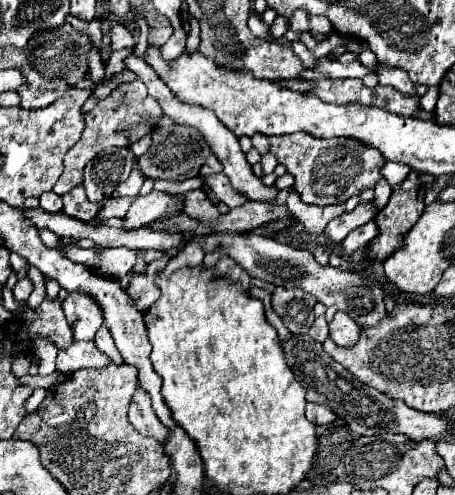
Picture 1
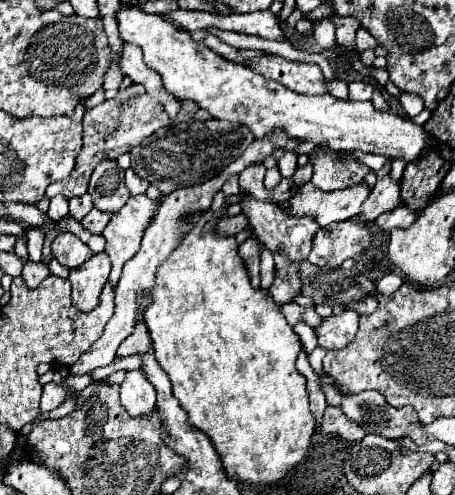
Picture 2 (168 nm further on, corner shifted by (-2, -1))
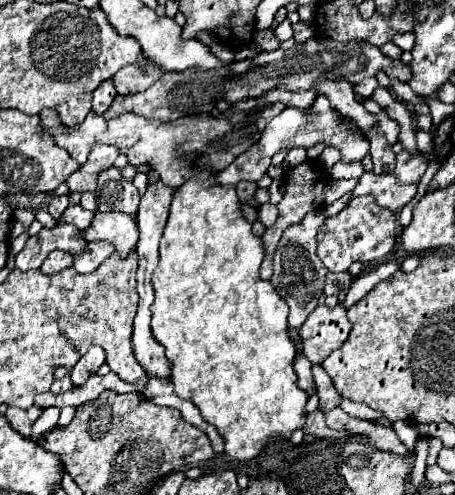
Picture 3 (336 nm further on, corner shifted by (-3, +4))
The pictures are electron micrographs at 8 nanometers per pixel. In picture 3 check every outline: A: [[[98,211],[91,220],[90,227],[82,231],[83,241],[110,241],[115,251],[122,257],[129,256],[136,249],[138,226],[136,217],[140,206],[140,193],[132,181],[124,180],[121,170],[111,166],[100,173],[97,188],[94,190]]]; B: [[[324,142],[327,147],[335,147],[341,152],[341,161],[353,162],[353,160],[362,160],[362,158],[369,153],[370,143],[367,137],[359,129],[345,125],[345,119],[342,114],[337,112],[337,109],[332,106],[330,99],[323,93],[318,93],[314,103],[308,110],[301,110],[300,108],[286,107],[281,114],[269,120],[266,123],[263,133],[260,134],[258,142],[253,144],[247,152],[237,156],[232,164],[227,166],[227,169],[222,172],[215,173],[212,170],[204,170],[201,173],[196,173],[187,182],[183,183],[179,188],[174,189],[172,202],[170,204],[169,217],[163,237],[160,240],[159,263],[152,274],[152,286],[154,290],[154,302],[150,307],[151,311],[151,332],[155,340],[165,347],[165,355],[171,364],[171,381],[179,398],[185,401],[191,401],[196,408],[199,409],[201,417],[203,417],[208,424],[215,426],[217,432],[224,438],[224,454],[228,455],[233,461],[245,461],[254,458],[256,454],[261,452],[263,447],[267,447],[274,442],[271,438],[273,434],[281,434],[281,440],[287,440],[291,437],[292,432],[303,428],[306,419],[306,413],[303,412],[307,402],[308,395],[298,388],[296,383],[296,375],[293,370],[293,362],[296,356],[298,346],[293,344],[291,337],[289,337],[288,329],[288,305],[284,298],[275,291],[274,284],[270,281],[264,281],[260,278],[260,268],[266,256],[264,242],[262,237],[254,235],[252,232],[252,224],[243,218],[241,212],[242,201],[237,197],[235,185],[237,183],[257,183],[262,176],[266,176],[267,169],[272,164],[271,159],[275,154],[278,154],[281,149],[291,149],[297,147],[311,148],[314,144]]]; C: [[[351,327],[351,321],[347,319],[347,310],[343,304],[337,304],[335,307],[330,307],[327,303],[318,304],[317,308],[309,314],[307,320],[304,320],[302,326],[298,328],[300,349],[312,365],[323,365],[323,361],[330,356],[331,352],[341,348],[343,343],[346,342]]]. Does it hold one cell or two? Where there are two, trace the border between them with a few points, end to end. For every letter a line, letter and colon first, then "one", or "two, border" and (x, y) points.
A: two, border (98, 211), (120, 211), (131, 215), (135, 219)
B: two, border (216, 173), (215, 179), (219, 183), (234, 186)
C: one

